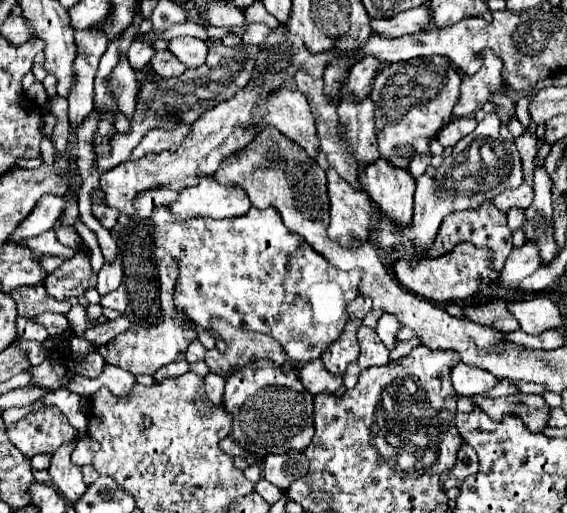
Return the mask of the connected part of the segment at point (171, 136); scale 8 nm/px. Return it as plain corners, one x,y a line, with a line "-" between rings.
187,125
175,129
175,131
161,131
161,129
153,129
149,131
141,143
133,149
131,157
145,157
147,153
161,153
161,151
169,151
175,153
183,141
183,137
187,135

